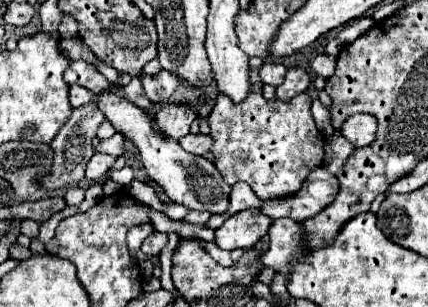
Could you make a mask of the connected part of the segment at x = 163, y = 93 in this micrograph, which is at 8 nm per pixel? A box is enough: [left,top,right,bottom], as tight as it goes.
[141,71,179,105]

